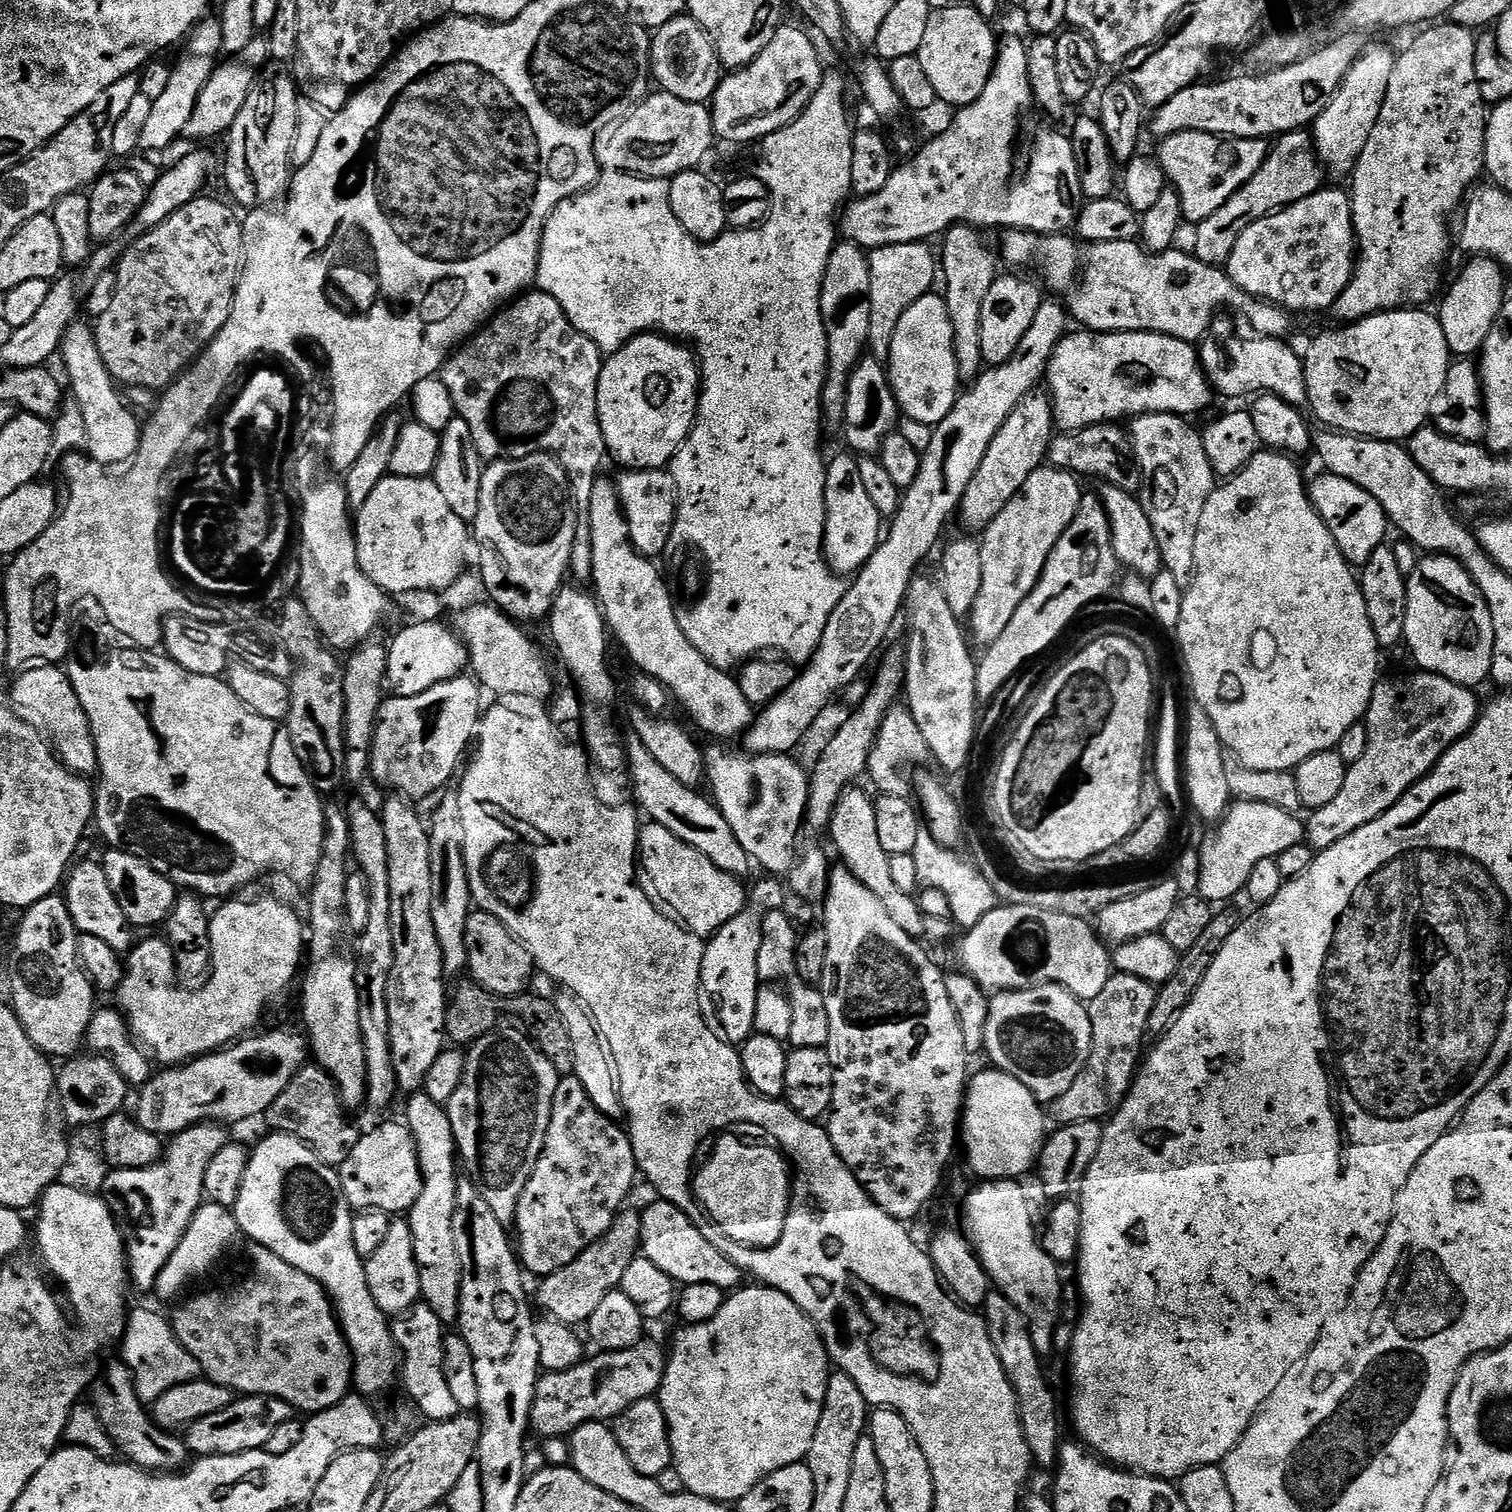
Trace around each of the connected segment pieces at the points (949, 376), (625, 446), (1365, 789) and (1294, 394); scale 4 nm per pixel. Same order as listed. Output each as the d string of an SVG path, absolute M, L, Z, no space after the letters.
M927 294L918 298L904 314L894 330L893 340L890 342L886 359L888 380L892 384L892 392L896 395L896 402L905 417L929 426L935 426L950 414L956 405L956 397L962 388L960 371L956 365L954 354L954 330L950 326L950 314L943 295Z
M645 334L635 336L626 346L622 346L617 352L611 353L603 361L600 377L598 378L598 394L596 395L596 413L598 414L598 422L602 430L602 438L604 439L604 447L607 455L612 456L621 465L624 470L639 470L641 468L658 468L667 469L671 465L672 459L676 457L676 452L682 446L682 442L690 434L692 423L696 421L696 407L700 401L700 366L697 357L694 355L691 347L685 346L683 343L677 342L675 339L661 336L659 334Z
M1415 670L1409 676L1396 676L1393 680L1381 678L1376 681L1376 689L1370 698L1366 723L1370 742L1366 746L1366 754L1358 762L1354 762L1346 774L1346 782L1342 782L1342 790L1334 802L1315 809L1312 817L1306 820L1306 840L1313 849L1323 850L1334 846L1334 842L1342 842L1354 830L1366 826L1388 812L1390 806L1397 804L1410 788L1427 776L1432 768L1450 746L1454 746L1476 724L1482 711L1481 701L1476 701L1476 692L1465 684L1450 682L1450 678L1439 676L1433 672Z
M1217 319L1214 324L1215 331L1220 331L1220 336L1205 336L1198 348L1204 375L1213 389L1224 396L1252 398L1257 394L1271 394L1282 398L1288 404L1307 405L1304 361L1294 355L1287 342L1275 336L1256 336L1251 338L1252 340L1243 340L1240 336L1232 336L1227 322L1223 319Z

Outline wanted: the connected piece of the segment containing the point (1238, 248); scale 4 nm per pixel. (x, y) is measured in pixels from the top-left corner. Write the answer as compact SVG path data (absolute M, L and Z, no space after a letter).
M1325 186L1319 192L1310 194L1310 198L1302 198L1302 202L1294 202L1288 208L1281 208L1242 230L1242 234L1234 242L1226 271L1238 287L1246 294L1255 296L1257 300L1267 300L1269 304L1287 308L1293 314L1327 313L1332 303L1342 294L1342 290L1346 290L1357 255L1351 195L1347 191L1339 192L1336 188Z

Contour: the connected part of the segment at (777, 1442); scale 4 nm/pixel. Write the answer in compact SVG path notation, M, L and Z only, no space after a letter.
M744 1286L733 1291L725 1299L722 1310L713 1320L701 1320L684 1326L684 1329L677 1334L672 1348L670 1344L670 1351L667 1353L668 1365L658 1393L659 1402L668 1423L672 1463L678 1470L678 1474L682 1474L685 1489L702 1498L721 1502L739 1502L743 1496L750 1494L750 1490L754 1490L754 1486L758 1486L758 1482L762 1482L762 1478L774 1474L774 1470L782 1470L782 1466L799 1464L807 1457L810 1442L814 1442L814 1430L818 1430L818 1418L822 1418L822 1406L826 1402L826 1386L830 1375L828 1352L824 1348L820 1331L814 1326L812 1319L777 1288L752 1287L756 1288Z

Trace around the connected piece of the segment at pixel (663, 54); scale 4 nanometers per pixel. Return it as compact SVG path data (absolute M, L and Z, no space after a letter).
M685 14L655 29L652 40L652 76L671 96L691 104L708 104L722 79L722 65L704 27Z

